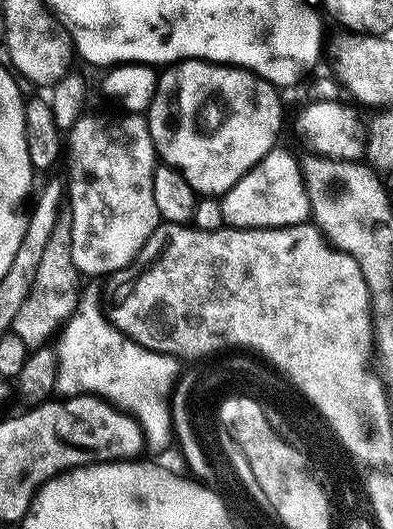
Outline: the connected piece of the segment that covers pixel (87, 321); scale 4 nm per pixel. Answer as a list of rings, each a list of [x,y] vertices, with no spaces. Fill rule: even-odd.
[[[99,283],[89,284],[92,285],[83,289],[76,311],[64,324],[54,344],[57,358],[55,391],[64,398],[99,396],[116,405],[140,423],[147,451],[160,453],[174,444],[170,401],[182,364],[175,356],[152,352],[129,336],[123,336],[102,307],[101,285],[99,288],[96,285]]]

